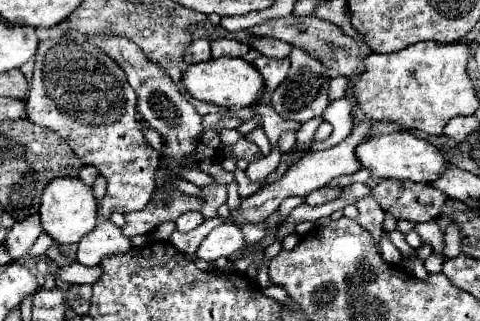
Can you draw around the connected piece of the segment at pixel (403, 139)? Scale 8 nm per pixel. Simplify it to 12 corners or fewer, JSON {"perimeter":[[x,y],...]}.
{"perimeter":[[410,132],[358,146],[374,178],[432,184],[450,166]]}

